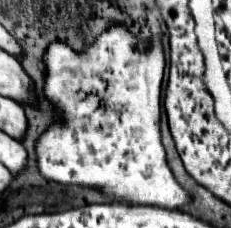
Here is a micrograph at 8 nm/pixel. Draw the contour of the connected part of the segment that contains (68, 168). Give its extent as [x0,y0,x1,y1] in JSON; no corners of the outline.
[36,29,190,209]

